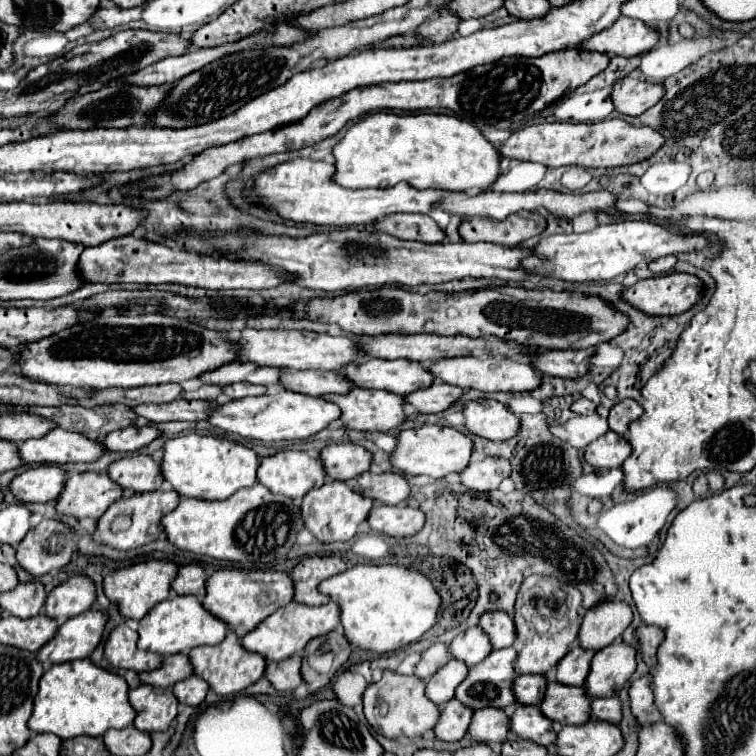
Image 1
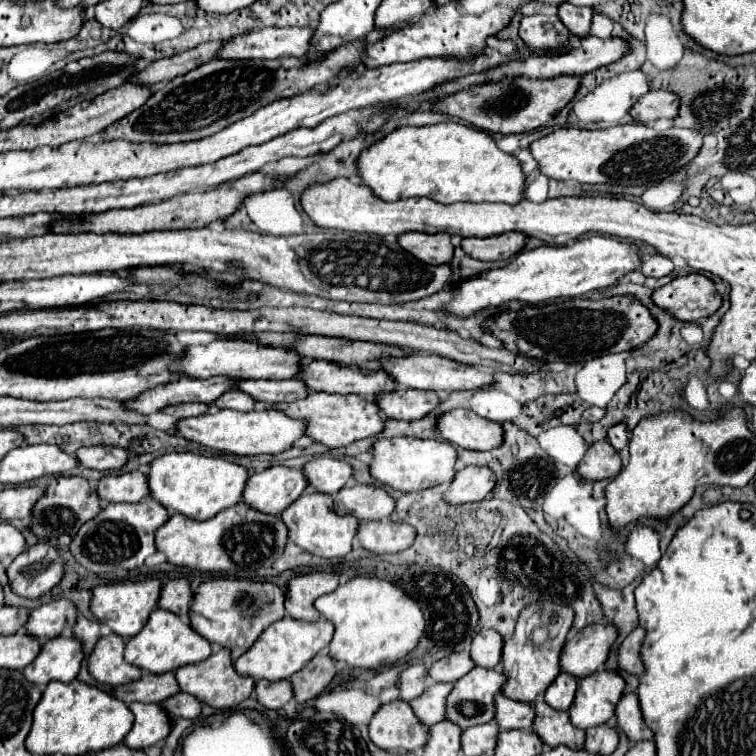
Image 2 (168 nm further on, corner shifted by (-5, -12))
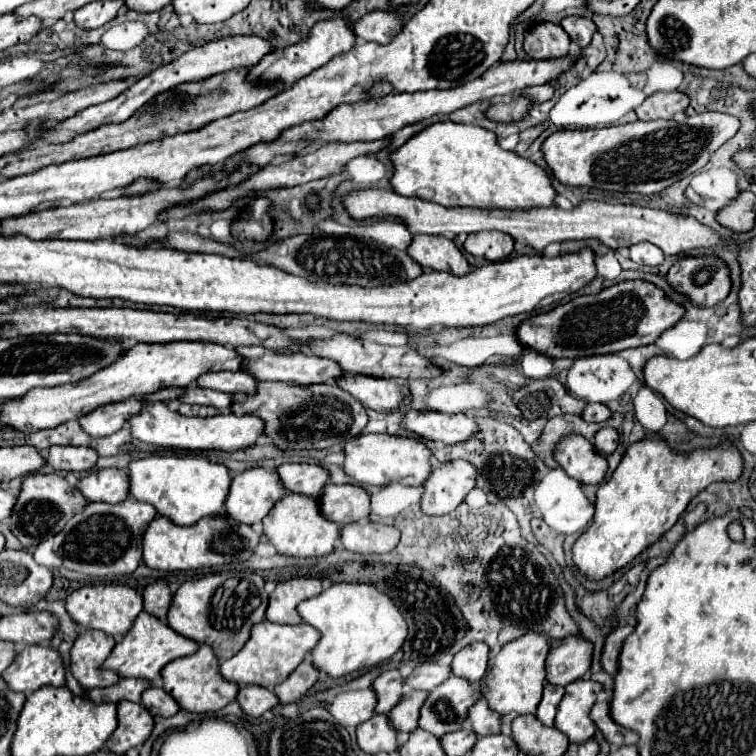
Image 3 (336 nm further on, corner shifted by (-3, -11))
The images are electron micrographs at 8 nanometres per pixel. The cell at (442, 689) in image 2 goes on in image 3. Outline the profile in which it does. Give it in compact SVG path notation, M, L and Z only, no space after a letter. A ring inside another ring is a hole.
M413 689L403 691L401 701L387 715L387 719L395 731L411 733L417 729L417 711L421 709L425 695L427 695L425 691L413 691Z

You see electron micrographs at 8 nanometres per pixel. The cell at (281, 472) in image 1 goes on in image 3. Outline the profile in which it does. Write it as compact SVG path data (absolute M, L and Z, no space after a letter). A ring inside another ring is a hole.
M261 467L247 469L231 479L229 493L225 499L227 517L239 523L259 523L281 497L281 485L273 471Z

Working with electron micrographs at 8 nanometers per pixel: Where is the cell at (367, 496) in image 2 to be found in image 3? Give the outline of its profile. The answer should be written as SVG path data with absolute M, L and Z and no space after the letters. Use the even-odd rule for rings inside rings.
M327 483L321 491L319 507L325 519L347 525L369 517L369 495L361 485Z

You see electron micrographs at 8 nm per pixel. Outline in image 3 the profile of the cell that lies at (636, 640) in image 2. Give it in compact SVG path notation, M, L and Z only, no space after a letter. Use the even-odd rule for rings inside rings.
M619 625L617 629L613 629L607 637L605 637L605 645L601 651L601 667L603 671L607 671L609 675L617 673L617 655L621 651L621 643L625 641L625 637L633 631L631 625Z

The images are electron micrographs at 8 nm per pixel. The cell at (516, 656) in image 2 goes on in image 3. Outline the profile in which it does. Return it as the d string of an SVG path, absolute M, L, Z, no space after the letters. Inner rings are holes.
M525 633L521 639L507 643L489 659L485 677L481 679L481 695L487 705L499 715L527 715L537 709L545 683L545 657L549 653L549 641L545 635Z

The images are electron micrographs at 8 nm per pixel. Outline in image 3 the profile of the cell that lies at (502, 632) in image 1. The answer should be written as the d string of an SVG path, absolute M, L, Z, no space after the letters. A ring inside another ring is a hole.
M471 643L453 655L451 675L467 679L469 683L479 683L487 671L489 649L485 643Z

